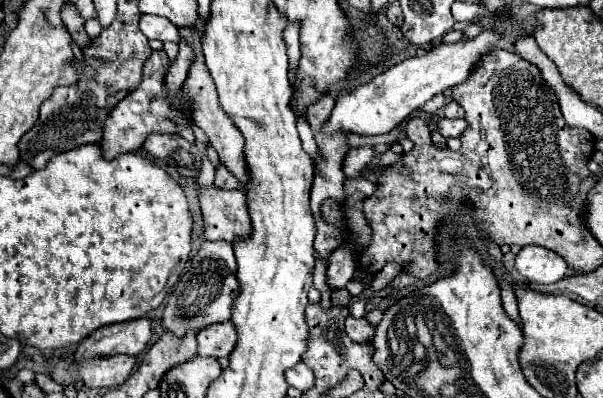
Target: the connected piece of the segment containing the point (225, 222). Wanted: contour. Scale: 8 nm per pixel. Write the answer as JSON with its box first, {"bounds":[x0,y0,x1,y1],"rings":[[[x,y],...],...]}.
{"bounds":[200,186,252,244],"rings":[[[210,186],[200,194],[206,240],[224,240],[234,244],[252,228],[244,190],[220,190]]]}

